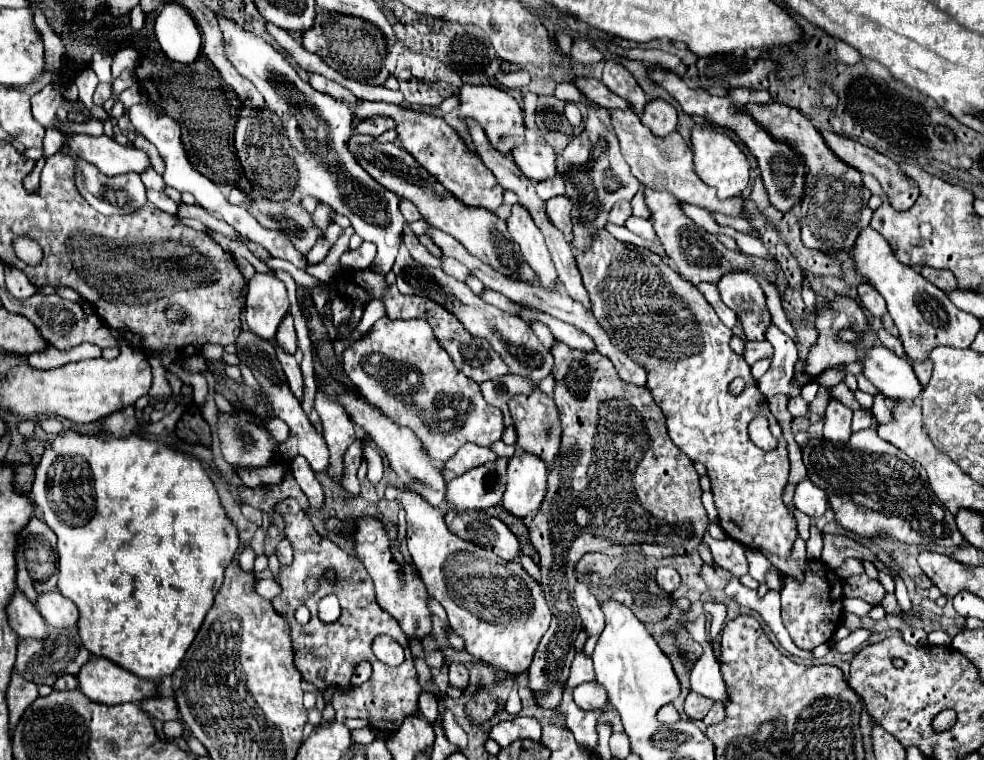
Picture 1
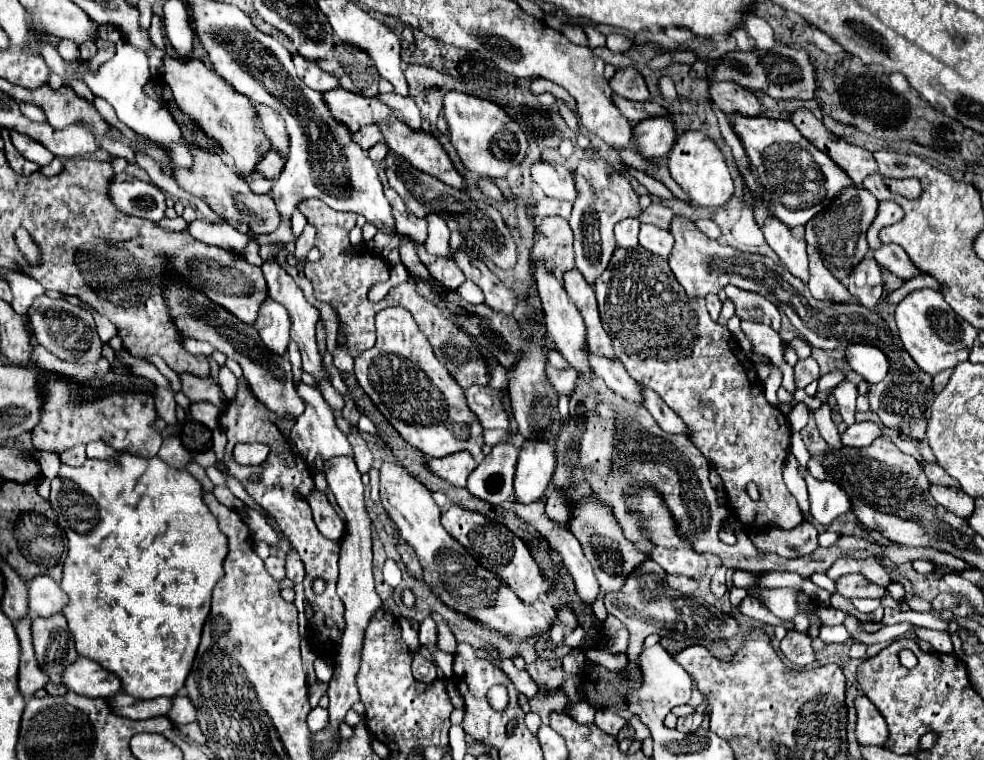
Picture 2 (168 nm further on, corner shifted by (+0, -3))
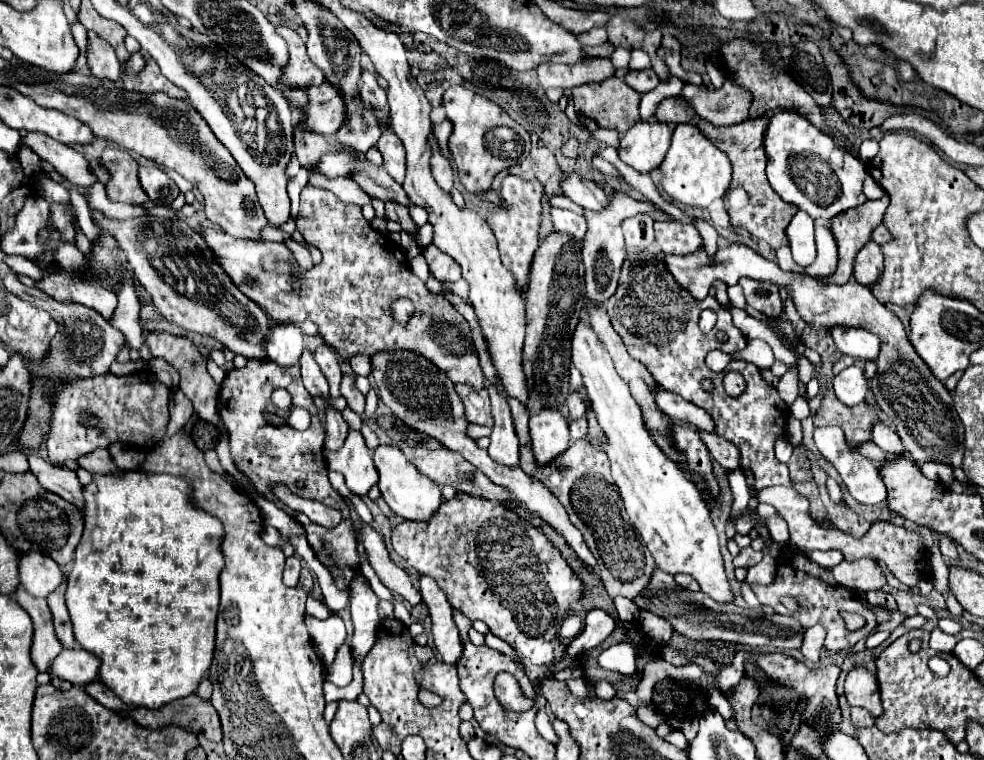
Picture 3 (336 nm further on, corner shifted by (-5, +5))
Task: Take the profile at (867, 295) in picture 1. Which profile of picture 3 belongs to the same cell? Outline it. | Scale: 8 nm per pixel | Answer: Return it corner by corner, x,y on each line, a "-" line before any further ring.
870,240
856,256
854,280
862,286
874,286
880,280
882,262
884,262
884,256
880,246
874,240

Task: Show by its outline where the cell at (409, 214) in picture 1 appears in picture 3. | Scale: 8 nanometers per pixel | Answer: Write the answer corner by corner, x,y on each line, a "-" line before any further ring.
388,126
382,128
382,136
378,140
378,148
380,148
382,158
384,158
384,170
398,184
402,184
404,182
404,170
406,170
404,148
402,148
402,142
392,134
392,128
388,128

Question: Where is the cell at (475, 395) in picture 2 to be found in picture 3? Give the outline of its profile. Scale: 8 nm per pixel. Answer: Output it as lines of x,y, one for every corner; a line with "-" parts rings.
456,384
456,392
460,394
464,406
466,406
466,418
472,424
492,426
492,410
490,410
490,396
488,390
476,390
468,384

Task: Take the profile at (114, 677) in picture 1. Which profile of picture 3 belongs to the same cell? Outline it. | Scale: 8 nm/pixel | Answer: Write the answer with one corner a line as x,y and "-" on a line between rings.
74,648
74,650
62,650
60,656
54,658
52,672
62,680
72,682
74,686
86,686
98,680
100,664
102,662
98,656
88,654
82,648

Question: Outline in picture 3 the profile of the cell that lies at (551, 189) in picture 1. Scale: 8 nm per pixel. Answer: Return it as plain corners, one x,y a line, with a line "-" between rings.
550,208
550,216
556,230
568,232
570,236
578,238
578,242
582,242
586,234
586,220
580,214
572,210
564,210
564,208

